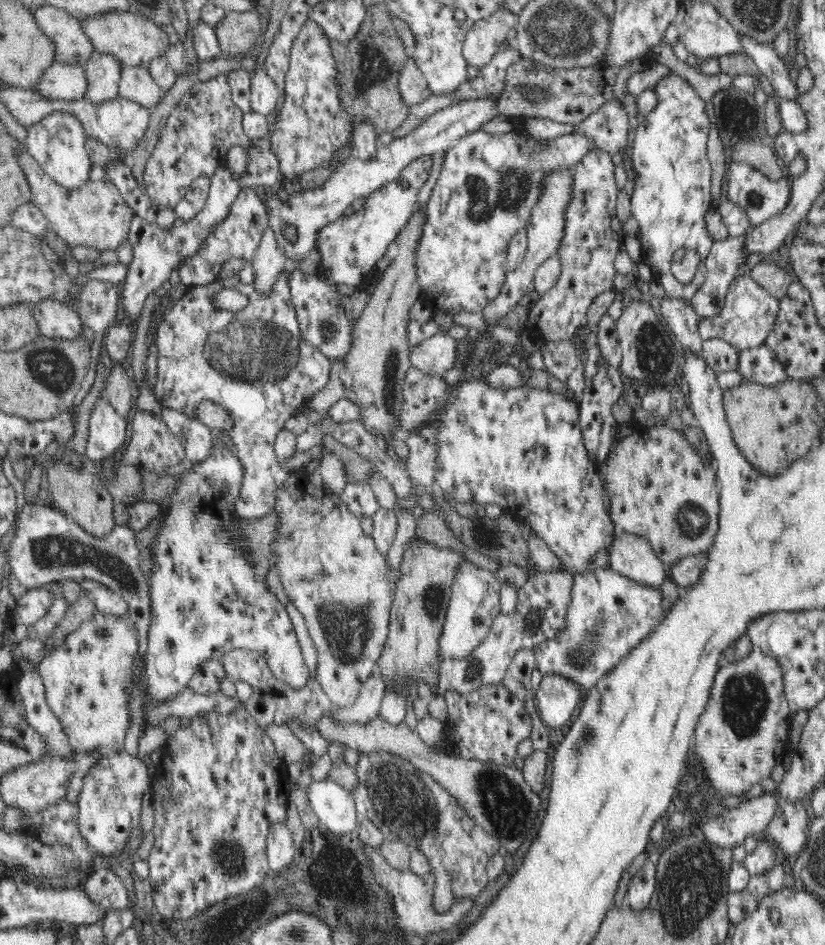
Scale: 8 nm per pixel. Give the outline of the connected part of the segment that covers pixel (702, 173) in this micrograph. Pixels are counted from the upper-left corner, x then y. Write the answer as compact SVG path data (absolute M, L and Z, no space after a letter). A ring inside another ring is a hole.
M670 73L652 89L658 102L654 110L641 117L630 150L633 168L638 173L630 199L631 215L638 222L640 231L636 237L642 244L643 261L652 270L653 279L668 297L689 302L706 281L705 259L714 242L705 227L705 214L712 206L712 168L706 155L710 118L706 102L682 76ZM680 248L692 248L700 256L694 281L688 285L682 285L672 275L671 260Z

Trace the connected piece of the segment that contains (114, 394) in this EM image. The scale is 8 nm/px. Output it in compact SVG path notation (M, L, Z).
M115 364L112 372L108 374L106 381L106 394L108 401L112 407L124 417L126 420L132 408L132 390L133 386L130 382L128 372L120 364Z

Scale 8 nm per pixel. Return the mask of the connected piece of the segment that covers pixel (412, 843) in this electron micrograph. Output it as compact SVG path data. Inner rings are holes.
M372 751L371 753L360 752L359 756L361 756L361 758L359 759L359 764L356 766L359 784L353 791L358 816L371 820L382 831L386 840L403 842L406 846L409 846L410 849L418 849L420 850L420 853L424 854L424 857L426 857L428 863L430 863L432 875L435 876L434 894L432 894L434 895L434 898L432 898L434 899L434 904L432 905L436 907L438 913L447 911L456 901L459 900L459 898L468 897L474 900L474 898L478 896L478 892L482 892L482 890L486 888L486 882L490 880L487 876L487 866L488 862L490 862L490 860L498 853L498 847L500 845L498 839L486 833L480 825L476 824L476 821L474 821L472 817L468 816L466 809L460 806L456 801L456 798L453 798L440 784L436 783L430 775L416 769L409 761L402 759L396 754L388 753L387 751Z

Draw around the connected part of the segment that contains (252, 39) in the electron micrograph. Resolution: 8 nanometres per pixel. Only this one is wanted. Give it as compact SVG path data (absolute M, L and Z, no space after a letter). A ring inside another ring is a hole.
M256 7L245 12L230 11L214 27L220 49L226 56L249 54L262 37Z

